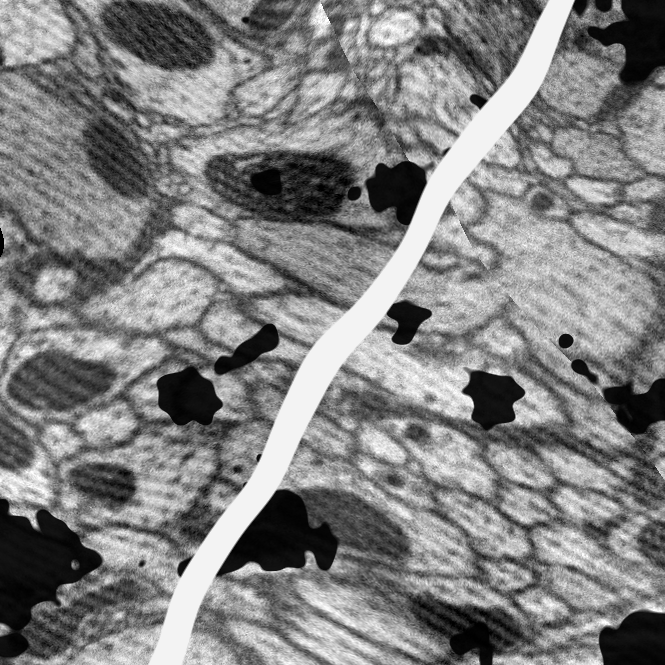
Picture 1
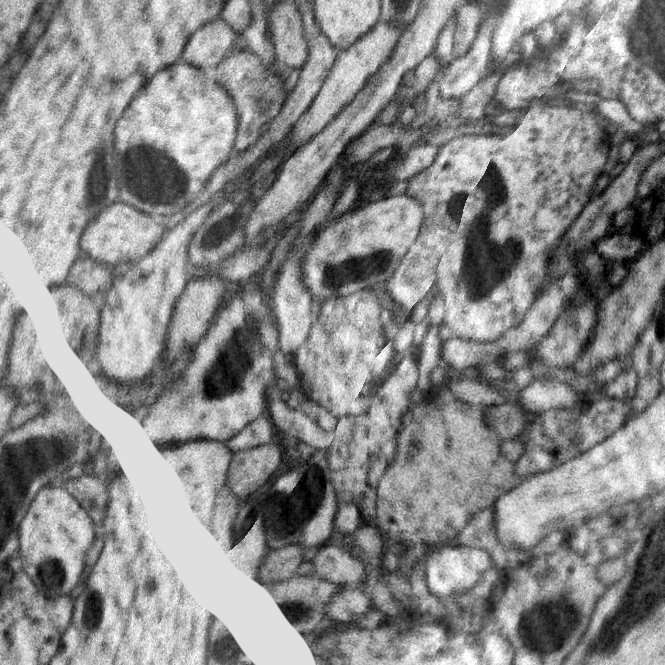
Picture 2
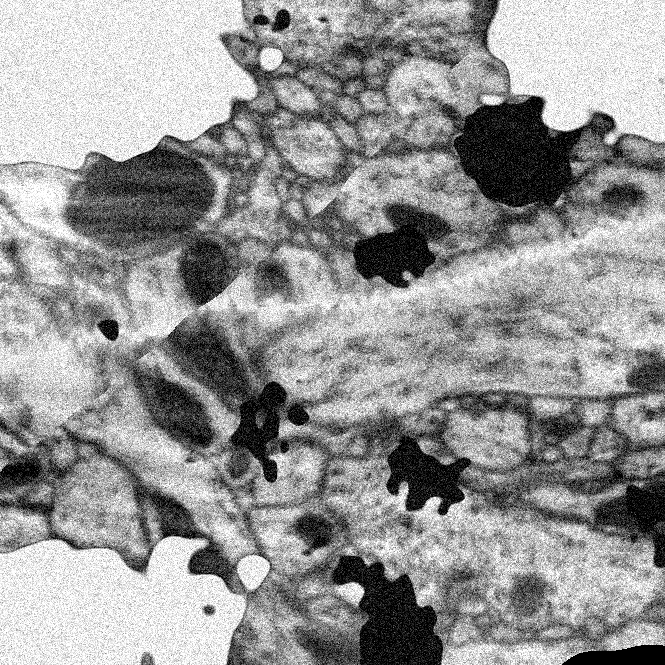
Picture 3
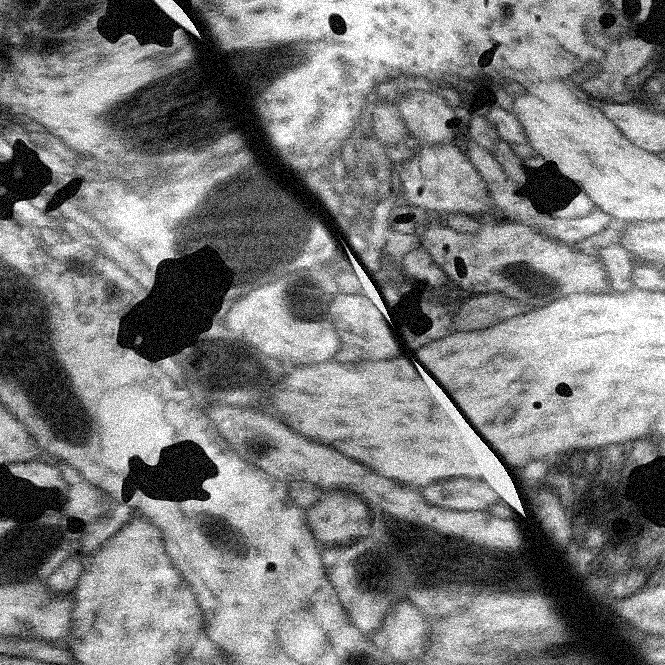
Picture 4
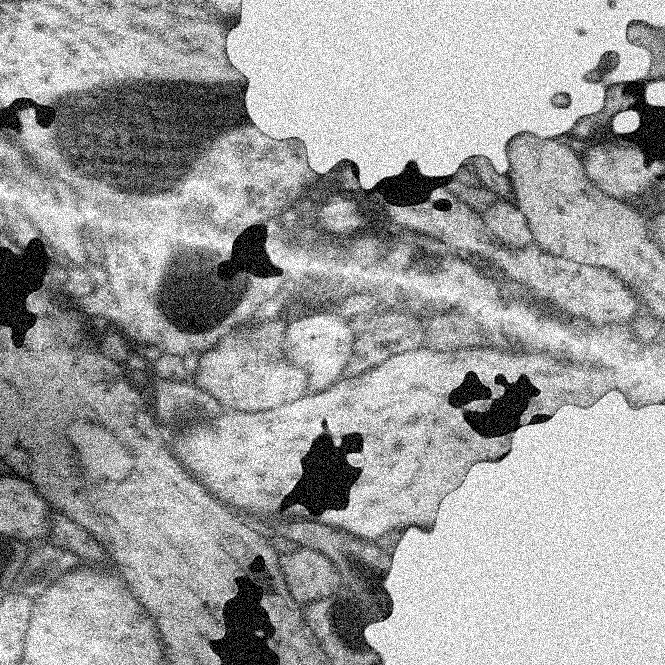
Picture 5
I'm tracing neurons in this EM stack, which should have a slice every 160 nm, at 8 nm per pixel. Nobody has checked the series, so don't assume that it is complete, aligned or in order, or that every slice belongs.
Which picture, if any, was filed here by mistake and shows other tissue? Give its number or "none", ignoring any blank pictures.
1

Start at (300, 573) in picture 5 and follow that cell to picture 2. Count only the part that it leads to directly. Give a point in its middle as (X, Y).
(133, 316)

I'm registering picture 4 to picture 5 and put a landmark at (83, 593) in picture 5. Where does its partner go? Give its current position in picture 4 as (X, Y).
(118, 577)

